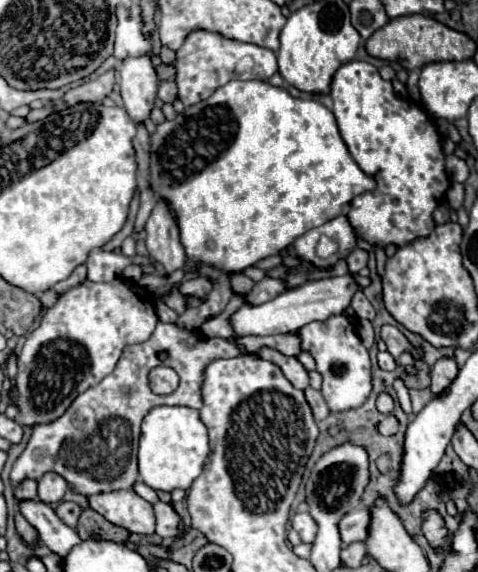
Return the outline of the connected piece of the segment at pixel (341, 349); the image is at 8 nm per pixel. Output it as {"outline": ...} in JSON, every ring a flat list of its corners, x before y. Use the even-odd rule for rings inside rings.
{"outline":[[335,315,327,321,313,321,301,327,297,333,303,341,303,349,315,357,317,371,323,375,321,393,329,409,349,411,361,407,371,393,371,361,367,349,355,333,353,321,343,315]]}

